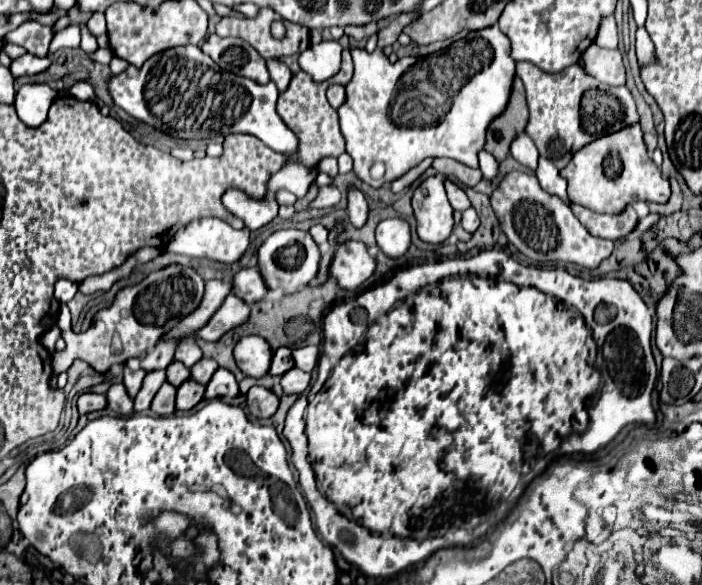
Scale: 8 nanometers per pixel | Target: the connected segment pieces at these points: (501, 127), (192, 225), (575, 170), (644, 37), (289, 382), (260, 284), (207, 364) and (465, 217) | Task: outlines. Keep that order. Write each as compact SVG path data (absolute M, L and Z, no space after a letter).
M514 77L512 93L510 93L506 109L488 125L484 149L492 153L496 161L506 159L508 147L512 143L512 135L518 135L520 131L524 131L524 123L528 123L528 105L524 99L524 85L520 83L520 77Z
M204 217L204 219L194 219L188 225L184 225L182 229L178 229L170 237L166 251L186 255L186 257L196 257L196 259L210 259L210 261L218 261L218 263L234 263L244 255L244 251L248 247L248 235L250 235L248 229L236 231L222 219Z
M640 125L626 127L624 131L604 135L588 143L572 155L570 163L560 171L560 175L568 181L570 203L584 205L596 213L616 213L638 199L666 203L670 197L670 183L648 157Z
M638 27L638 31L636 31L636 55L642 65L652 63L652 57L654 57L652 41L650 41L650 35L644 27Z
M292 367L290 371L286 371L282 377L280 377L280 385L284 389L284 393L304 393L310 385L310 373L304 373L296 367Z
M258 267L242 269L240 273L234 275L232 283L234 283L234 295L244 299L246 303L256 303L268 293L268 287L266 287Z
M202 357L202 359L190 369L190 373L192 373L192 379L194 379L194 381L206 385L206 383L210 381L210 377L214 375L216 369L218 369L218 363L216 363L214 359L206 359L206 357Z
M470 207L470 209L466 209L466 211L462 213L462 227L464 227L464 231L474 233L474 231L478 229L478 225L480 225L480 219L478 219L476 211L474 211L472 207Z

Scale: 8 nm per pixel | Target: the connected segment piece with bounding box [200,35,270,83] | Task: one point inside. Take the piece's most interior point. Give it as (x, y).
(233, 54)

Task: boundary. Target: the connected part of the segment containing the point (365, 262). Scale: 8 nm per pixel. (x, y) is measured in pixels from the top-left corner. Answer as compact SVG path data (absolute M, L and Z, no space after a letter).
M346 241L338 245L330 275L338 279L342 289L358 289L376 269L376 259L360 241Z

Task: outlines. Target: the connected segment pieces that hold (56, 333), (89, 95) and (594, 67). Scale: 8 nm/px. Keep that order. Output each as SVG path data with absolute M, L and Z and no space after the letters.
M52 327L52 329L48 329L42 337L40 337L40 343L50 351L50 353L54 353L54 345L56 345L56 339L60 337L60 329L58 327Z
M78 81L78 83L74 83L74 87L70 89L70 95L76 97L76 99L80 99L80 101L92 101L92 99L94 99L94 89L92 89L92 85L86 83L86 81Z
M592 43L580 57L582 67L598 81L612 83L612 85L624 85L626 73L622 65L622 55L618 49L602 49L596 43Z

